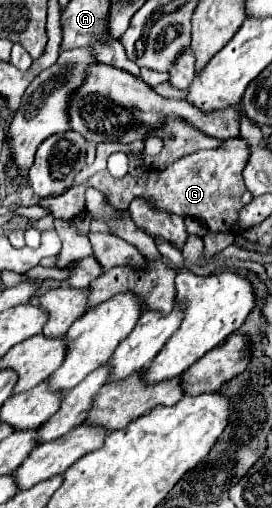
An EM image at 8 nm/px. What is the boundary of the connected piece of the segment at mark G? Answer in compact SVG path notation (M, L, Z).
M235 136L235 138L223 140L219 148L199 150L195 154L189 154L169 164L165 170L149 170L143 178L133 178L127 174L125 178L117 180L107 170L97 172L85 184L75 186L57 198L45 198L41 200L41 204L49 206L53 216L73 218L85 206L85 188L93 186L103 194L107 194L111 204L119 210L125 210L133 198L147 198L163 210L175 212L179 216L197 218L211 232L229 232L237 220L237 212L245 204L249 204L253 198L253 194L245 190L245 184L241 178L241 170L245 168L249 154L251 154L251 148L247 140L241 136Z

